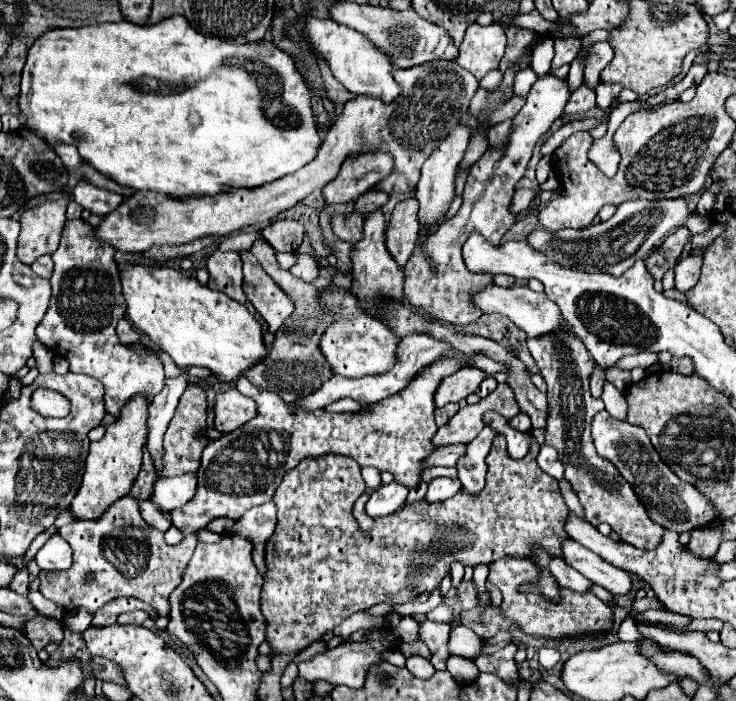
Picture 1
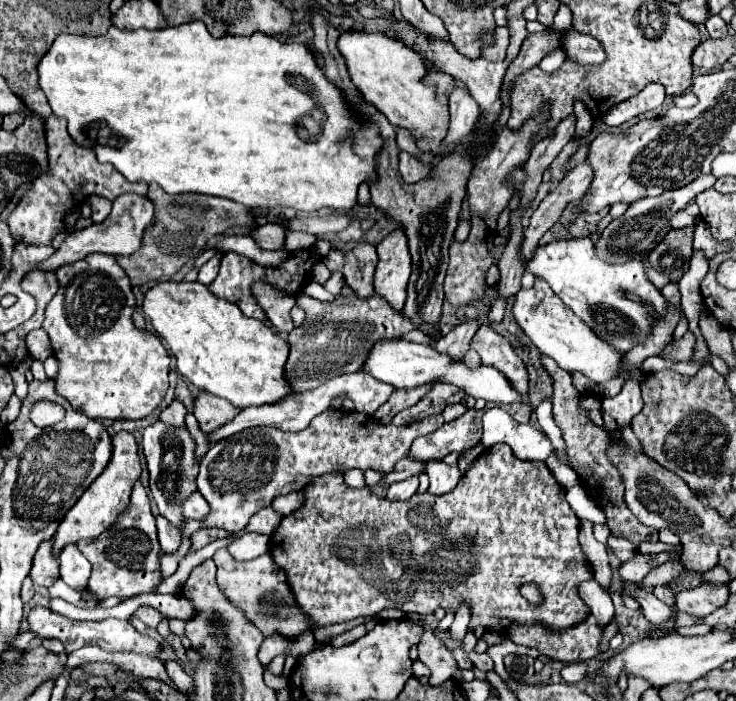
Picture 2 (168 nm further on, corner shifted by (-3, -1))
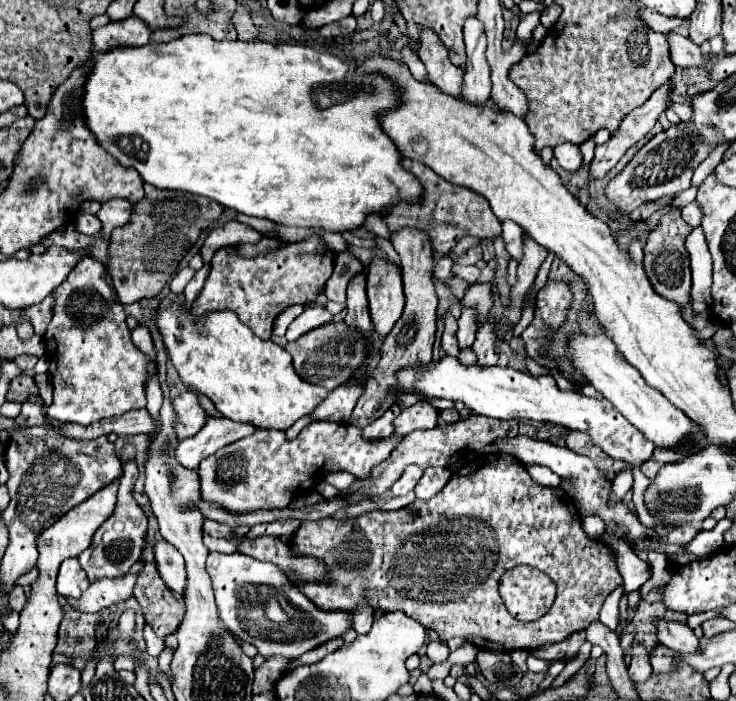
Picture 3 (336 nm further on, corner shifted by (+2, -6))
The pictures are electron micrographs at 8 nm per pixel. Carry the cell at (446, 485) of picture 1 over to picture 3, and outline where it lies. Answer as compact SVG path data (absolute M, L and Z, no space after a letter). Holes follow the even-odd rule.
M425 468L425 474L417 482L413 492L419 500L429 500L431 496L435 496L447 484L449 478L451 478L449 468Z

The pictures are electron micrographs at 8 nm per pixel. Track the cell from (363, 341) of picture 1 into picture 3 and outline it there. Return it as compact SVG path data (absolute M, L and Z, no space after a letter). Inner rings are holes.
M445 356L443 360L431 364L417 364L397 374L399 384L407 390L415 390L423 396L447 398L447 400L461 400L467 408L475 410L477 414L499 418L499 420L531 420L531 422L547 422L561 426L565 430L579 430L587 432L607 456L615 460L623 460L629 466L641 466L647 462L655 450L655 446L637 430L633 428L617 410L611 406L609 400L595 400L585 394L577 394L571 390L561 390L553 376L531 376L521 370L501 368L501 366L463 366L457 358Z

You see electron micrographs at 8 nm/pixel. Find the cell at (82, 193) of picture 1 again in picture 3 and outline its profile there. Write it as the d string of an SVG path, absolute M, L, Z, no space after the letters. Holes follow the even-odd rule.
M79 214L75 228L77 228L77 232L81 232L81 234L95 234L95 232L99 232L101 222L99 222L99 218L93 216L93 214Z

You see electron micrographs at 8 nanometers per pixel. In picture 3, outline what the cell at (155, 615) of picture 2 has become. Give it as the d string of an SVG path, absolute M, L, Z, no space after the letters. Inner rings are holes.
M147 542L147 546L143 546L141 560L145 562L145 566L137 574L137 584L135 584L133 596L141 604L145 620L153 626L155 634L159 638L165 638L179 628L183 614L185 614L185 602L183 602L183 598L177 598L175 594L171 594L171 590L167 590L165 582L161 580L161 576L157 572L151 542Z

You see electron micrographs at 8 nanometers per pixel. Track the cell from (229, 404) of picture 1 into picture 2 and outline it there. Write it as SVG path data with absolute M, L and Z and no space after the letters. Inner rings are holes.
M212 393L198 395L196 403L194 403L194 417L198 419L202 431L206 431L206 433L212 433L214 429L220 429L222 425L232 421L232 417L236 417L236 413L240 413L240 411L232 403L224 401L222 397L216 397Z

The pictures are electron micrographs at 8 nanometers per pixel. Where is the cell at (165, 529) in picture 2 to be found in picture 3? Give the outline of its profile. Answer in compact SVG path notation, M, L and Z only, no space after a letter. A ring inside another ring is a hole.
M159 542L155 546L155 560L157 560L157 570L167 588L183 596L183 590L187 588L187 574L185 574L185 560L179 554L179 550L175 550L175 546L167 542Z

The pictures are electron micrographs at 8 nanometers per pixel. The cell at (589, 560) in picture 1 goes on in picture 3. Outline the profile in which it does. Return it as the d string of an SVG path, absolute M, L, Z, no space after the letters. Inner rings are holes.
M657 620L657 640L679 654L693 654L699 650L699 638L687 624L679 622Z

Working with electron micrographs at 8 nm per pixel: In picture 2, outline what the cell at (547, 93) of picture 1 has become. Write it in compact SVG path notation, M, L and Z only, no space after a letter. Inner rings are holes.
M544 103L540 107L538 113L534 113L532 117L528 117L528 121L524 121L524 129L502 129L500 135L496 137L492 149L484 155L484 159L480 159L470 175L468 181L468 205L470 205L470 223L472 223L472 231L468 235L466 241L452 241L450 245L450 263L448 263L448 273L446 273L446 281L444 281L444 293L446 293L446 301L454 307L466 307L466 305L474 305L476 301L482 301L486 297L488 291L488 283L486 283L486 271L490 269L490 265L496 263L496 245L494 245L494 237L498 235L496 229L496 221L498 215L502 213L502 209L510 203L514 189L512 185L508 185L508 173L512 173L512 169L516 169L516 165L526 165L528 161L528 153L532 151L532 133L536 133L536 129L540 129L540 125L544 125L544 121L548 121L548 103Z

